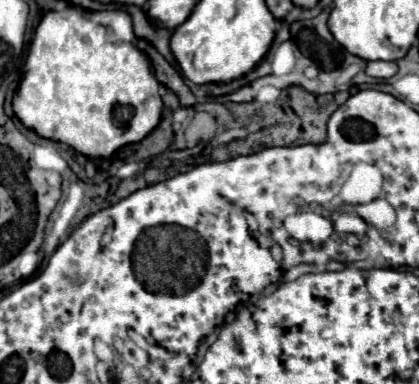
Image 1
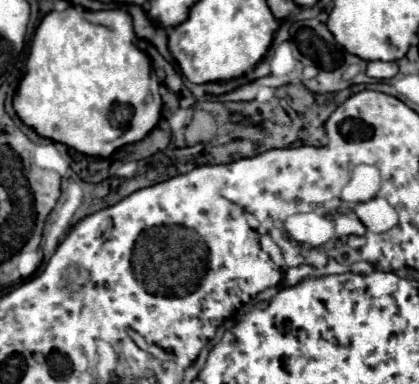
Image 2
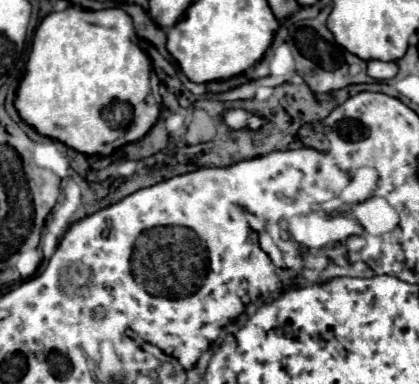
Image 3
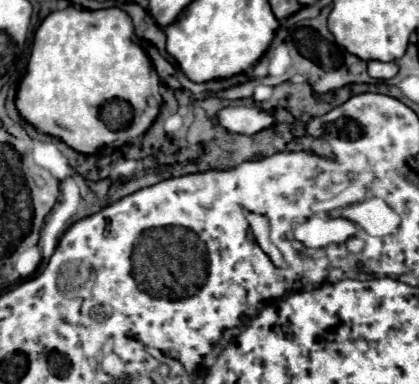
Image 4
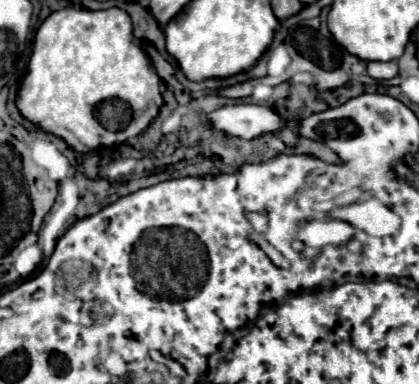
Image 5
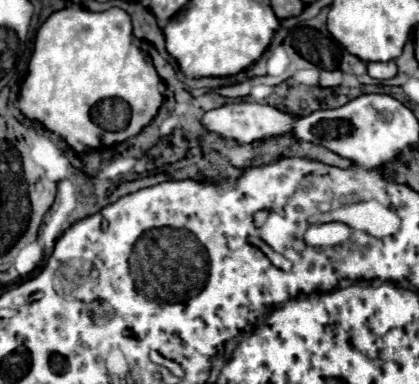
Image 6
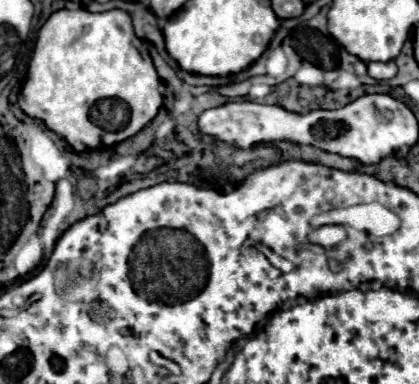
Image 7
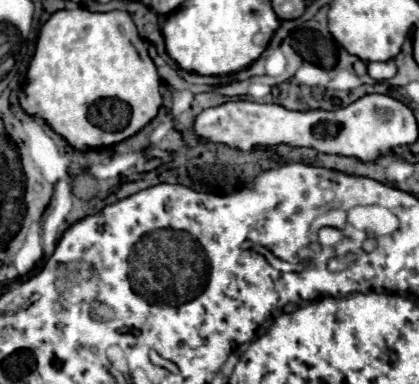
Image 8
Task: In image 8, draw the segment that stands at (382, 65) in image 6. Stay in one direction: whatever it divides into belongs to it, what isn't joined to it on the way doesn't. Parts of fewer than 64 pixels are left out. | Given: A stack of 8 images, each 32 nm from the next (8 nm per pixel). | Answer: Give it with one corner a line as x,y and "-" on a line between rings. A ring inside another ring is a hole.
386,60
386,62
368,62
368,74
374,80
388,80
396,74
396,64
394,60

